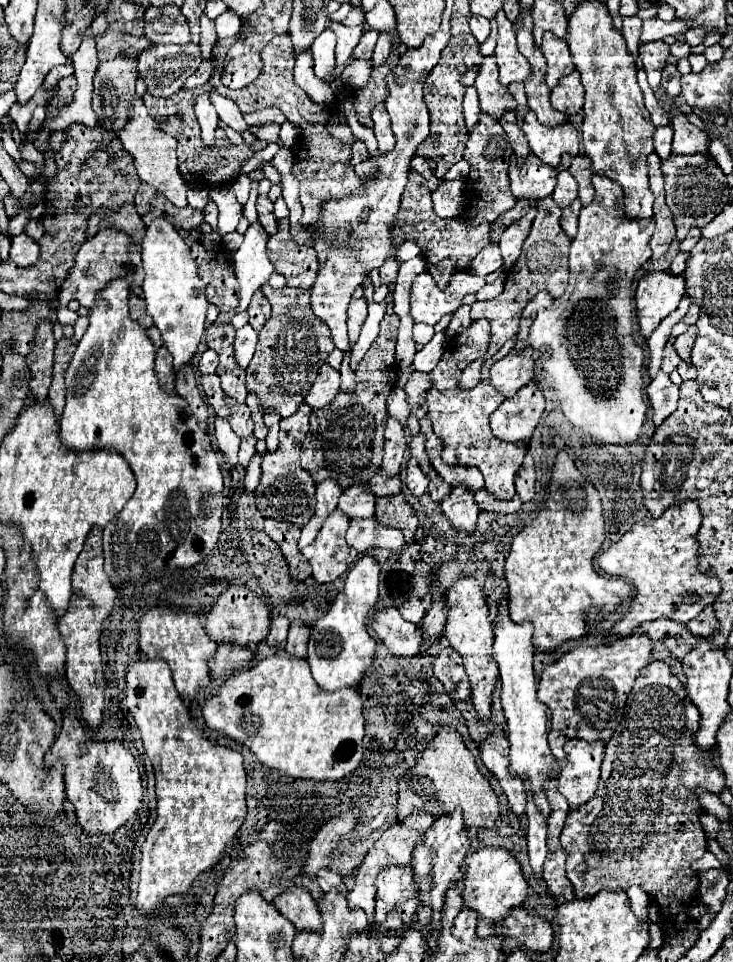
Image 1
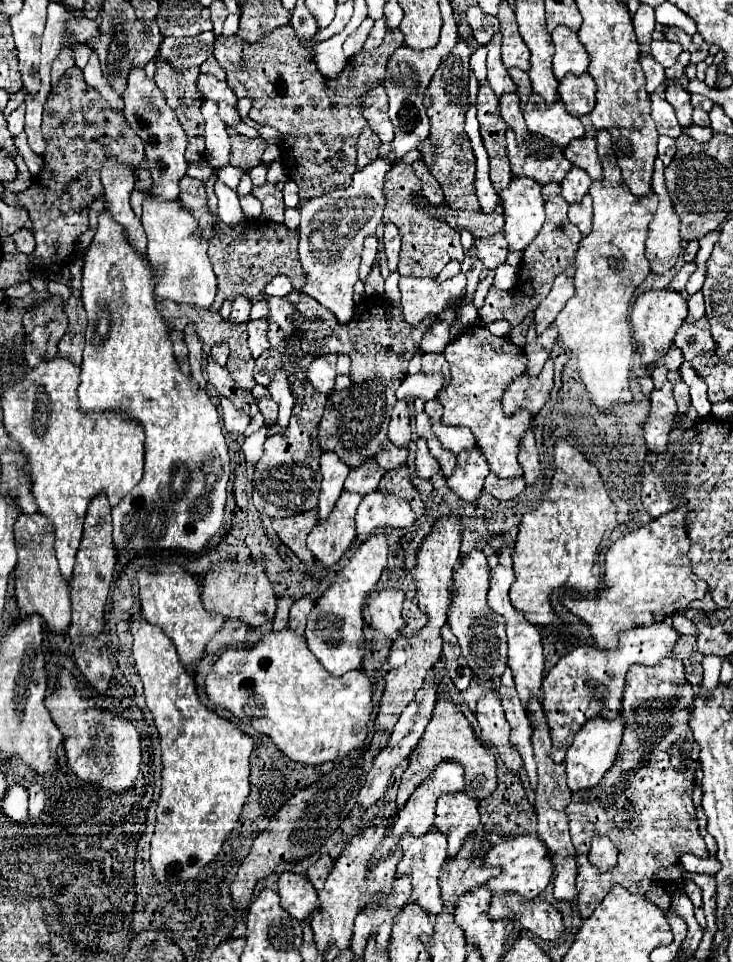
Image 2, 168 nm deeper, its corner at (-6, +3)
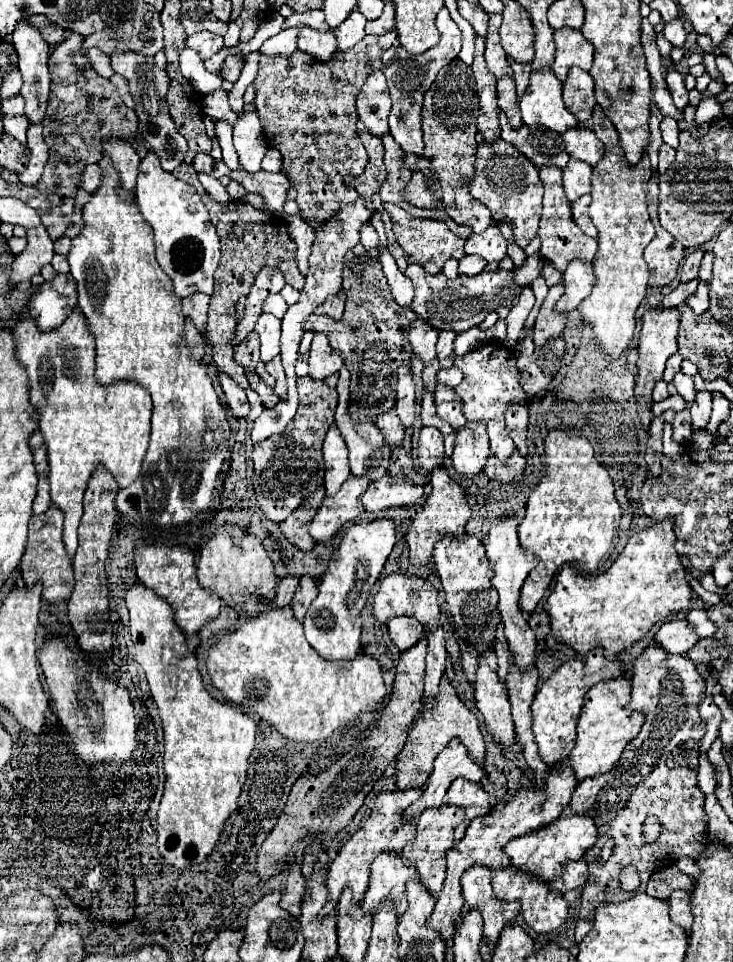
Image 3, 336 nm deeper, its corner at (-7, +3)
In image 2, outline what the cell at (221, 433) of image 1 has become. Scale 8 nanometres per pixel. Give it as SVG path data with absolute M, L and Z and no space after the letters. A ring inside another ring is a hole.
M220 397L220 407L222 407L222 417L224 417L224 427L228 433L244 433L244 429L250 423L250 417L244 415L240 409L236 409L226 397Z

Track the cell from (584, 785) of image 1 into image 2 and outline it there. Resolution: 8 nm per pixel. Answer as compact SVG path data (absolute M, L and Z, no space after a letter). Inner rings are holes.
M618 715L616 719L590 719L584 723L584 727L576 733L572 747L566 753L566 775L568 775L568 787L570 791L580 791L580 789L592 789L598 785L598 781L604 777L604 773L612 767L620 739L624 733L624 719Z

